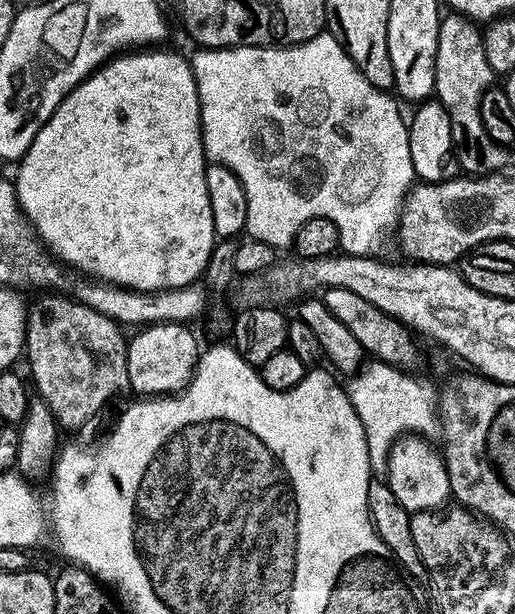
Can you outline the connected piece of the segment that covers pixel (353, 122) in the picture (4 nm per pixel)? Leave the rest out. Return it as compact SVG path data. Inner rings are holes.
M325 30L320 35L310 38L301 44L289 44L287 46L261 46L259 48L200 48L196 50L193 56L190 56L192 73L196 79L198 86L198 98L200 99L200 129L202 130L202 142L204 143L205 157L211 163L221 164L230 170L234 170L234 174L238 174L238 178L242 182L242 186L246 190L246 232L251 239L266 242L271 248L283 250L283 248L291 249L293 247L296 235L298 234L298 226L302 226L302 222L310 222L310 218L330 218L330 222L334 222L334 226L338 226L338 234L340 235L340 248L345 253L352 256L371 256L379 257L380 251L384 248L384 243L388 240L388 235L397 231L400 222L400 208L404 204L404 197L407 196L409 188L412 187L417 179L414 166L411 165L410 158L410 142L408 141L408 124L406 116L400 113L401 105L385 89L375 88L370 81L362 75L362 70L358 70L358 66L354 66L354 62L349 58L348 52L344 49L343 43L331 32Z

